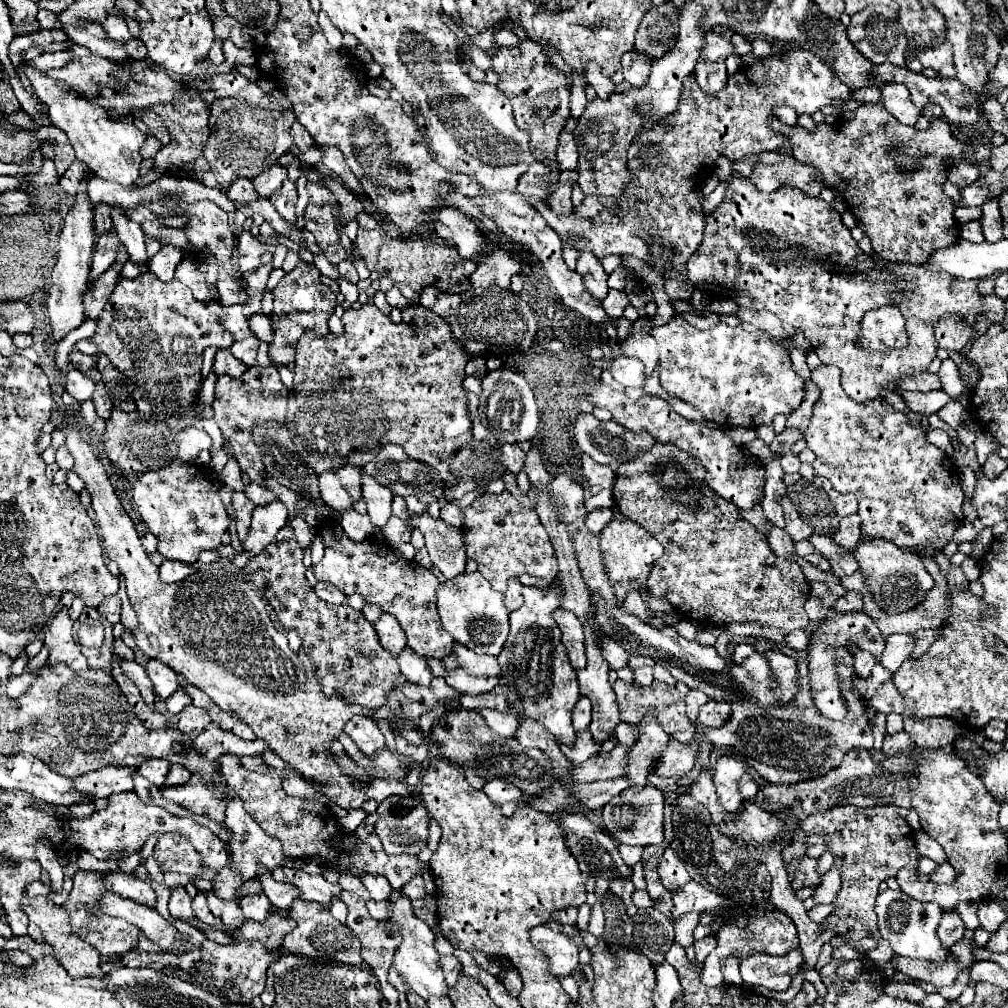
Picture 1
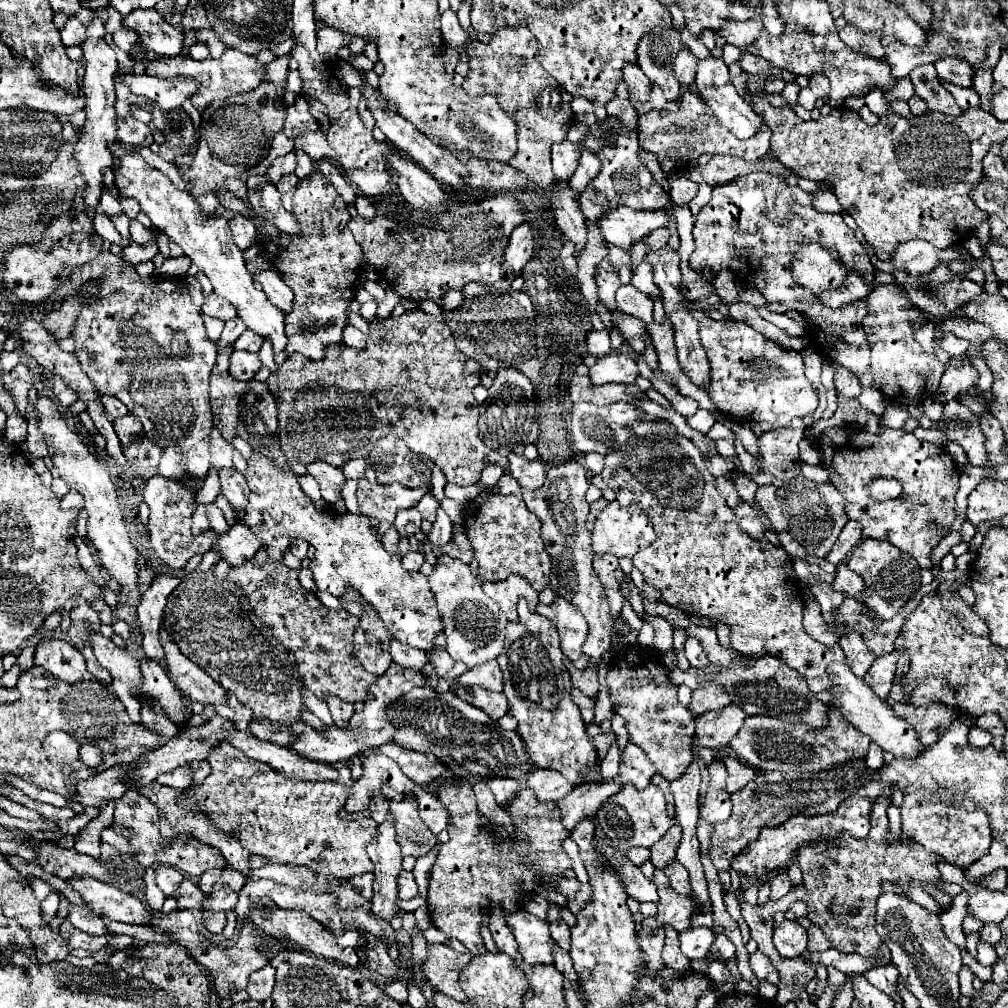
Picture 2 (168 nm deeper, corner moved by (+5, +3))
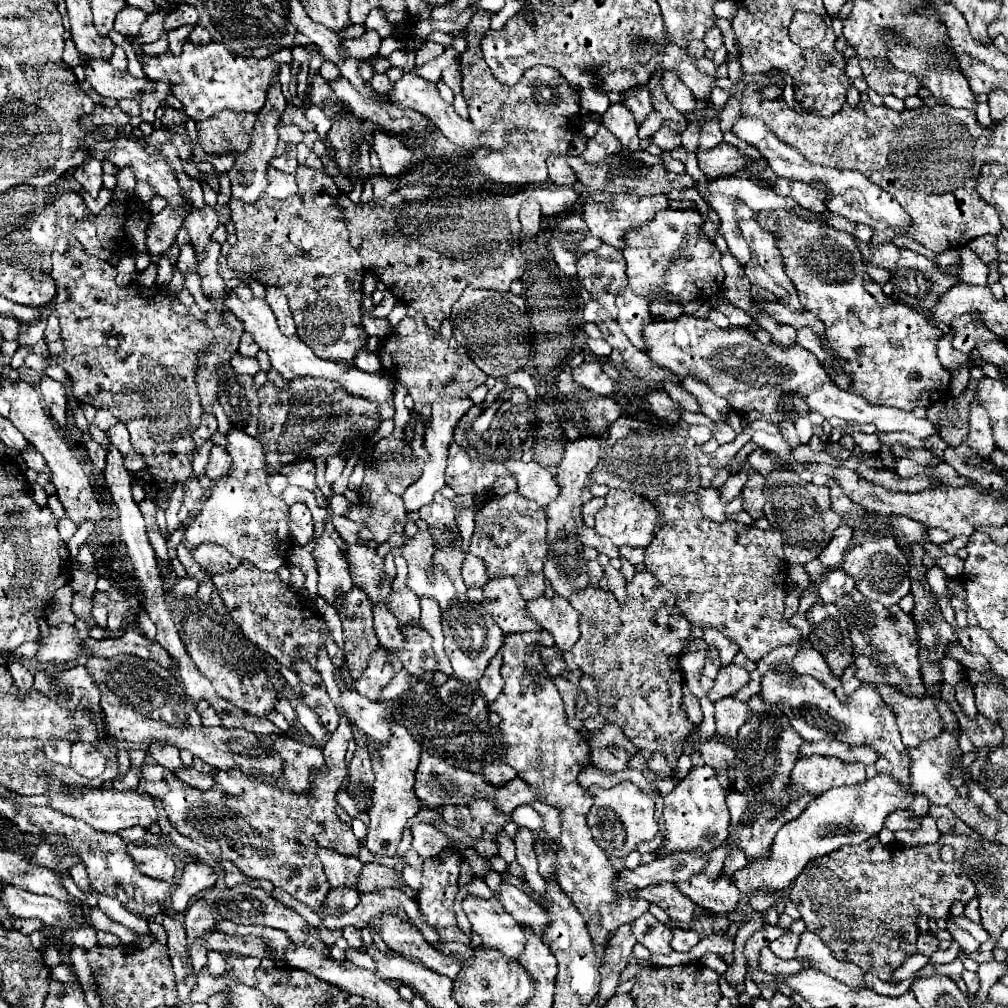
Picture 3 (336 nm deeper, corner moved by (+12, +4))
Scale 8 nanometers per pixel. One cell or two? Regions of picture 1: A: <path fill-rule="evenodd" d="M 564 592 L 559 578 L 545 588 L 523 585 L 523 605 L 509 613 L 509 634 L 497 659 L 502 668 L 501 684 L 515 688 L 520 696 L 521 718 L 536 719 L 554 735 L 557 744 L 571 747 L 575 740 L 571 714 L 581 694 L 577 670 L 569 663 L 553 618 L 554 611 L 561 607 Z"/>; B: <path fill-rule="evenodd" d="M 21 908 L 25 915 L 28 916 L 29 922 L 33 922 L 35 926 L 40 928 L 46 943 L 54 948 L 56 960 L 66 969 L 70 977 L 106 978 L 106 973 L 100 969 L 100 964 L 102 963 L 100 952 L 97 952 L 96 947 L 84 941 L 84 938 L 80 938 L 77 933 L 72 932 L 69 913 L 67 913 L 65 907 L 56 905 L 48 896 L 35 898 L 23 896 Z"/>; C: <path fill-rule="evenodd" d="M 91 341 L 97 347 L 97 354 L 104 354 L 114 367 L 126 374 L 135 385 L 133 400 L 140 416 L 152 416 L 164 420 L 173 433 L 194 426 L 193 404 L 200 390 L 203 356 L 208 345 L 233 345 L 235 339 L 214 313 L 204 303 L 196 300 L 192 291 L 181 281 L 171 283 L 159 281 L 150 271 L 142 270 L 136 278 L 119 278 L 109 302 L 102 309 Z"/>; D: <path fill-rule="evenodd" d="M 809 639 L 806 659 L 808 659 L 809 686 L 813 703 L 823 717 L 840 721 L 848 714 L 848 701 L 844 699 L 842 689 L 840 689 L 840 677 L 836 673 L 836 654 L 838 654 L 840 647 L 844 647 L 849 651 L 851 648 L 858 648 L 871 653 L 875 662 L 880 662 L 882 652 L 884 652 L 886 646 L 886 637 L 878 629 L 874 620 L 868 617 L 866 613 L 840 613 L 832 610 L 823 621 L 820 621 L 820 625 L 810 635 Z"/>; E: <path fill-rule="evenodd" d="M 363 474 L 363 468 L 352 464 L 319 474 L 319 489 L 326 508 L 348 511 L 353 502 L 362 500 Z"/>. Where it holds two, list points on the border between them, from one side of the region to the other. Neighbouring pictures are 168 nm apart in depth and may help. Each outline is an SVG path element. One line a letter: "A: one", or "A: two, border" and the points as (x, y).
A: one
B: one
C: one
D: one
E: two, border (335, 471), (334, 473), (339, 479), (341, 486), (352, 502)

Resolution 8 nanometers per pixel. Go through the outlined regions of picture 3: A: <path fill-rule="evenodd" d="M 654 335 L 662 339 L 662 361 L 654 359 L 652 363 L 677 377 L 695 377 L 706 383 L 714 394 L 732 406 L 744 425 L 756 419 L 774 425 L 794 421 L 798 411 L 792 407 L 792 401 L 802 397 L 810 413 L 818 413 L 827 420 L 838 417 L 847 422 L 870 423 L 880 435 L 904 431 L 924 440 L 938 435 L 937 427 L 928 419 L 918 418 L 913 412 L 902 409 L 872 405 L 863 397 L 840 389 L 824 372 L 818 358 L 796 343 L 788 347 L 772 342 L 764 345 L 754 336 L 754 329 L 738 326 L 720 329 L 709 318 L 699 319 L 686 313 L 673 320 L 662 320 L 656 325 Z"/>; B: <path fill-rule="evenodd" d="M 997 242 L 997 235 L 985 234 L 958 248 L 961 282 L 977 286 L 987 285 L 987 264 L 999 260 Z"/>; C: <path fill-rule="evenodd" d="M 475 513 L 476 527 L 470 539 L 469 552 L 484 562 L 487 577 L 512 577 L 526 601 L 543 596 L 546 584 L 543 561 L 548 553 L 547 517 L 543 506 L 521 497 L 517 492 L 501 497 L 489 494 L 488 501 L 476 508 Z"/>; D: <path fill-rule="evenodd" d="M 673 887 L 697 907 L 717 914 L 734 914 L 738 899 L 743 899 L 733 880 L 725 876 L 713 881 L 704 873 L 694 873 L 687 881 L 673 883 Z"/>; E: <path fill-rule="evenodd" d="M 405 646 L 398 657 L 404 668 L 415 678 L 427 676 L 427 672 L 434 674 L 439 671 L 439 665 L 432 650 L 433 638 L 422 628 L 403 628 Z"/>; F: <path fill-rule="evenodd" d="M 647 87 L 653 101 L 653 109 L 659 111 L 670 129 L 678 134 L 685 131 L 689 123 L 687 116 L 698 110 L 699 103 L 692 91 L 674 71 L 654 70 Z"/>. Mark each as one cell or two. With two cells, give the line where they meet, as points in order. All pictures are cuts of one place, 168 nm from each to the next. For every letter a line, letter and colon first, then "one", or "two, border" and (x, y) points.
A: one
B: two, border (969, 244), (969, 248), (986, 264)
C: one
D: one
E: one
F: two, border (663, 72), (661, 74), (661, 85), (665, 97), (676, 109), (686, 116)

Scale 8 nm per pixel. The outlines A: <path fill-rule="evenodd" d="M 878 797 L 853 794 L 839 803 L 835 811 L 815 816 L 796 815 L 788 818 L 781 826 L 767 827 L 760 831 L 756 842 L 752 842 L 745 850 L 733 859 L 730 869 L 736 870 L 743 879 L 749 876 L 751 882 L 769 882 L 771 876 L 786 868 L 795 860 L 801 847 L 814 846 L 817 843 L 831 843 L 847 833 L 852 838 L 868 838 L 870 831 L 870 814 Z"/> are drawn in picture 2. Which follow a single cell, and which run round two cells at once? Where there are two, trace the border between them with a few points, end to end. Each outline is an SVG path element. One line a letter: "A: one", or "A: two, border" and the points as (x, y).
A: one

